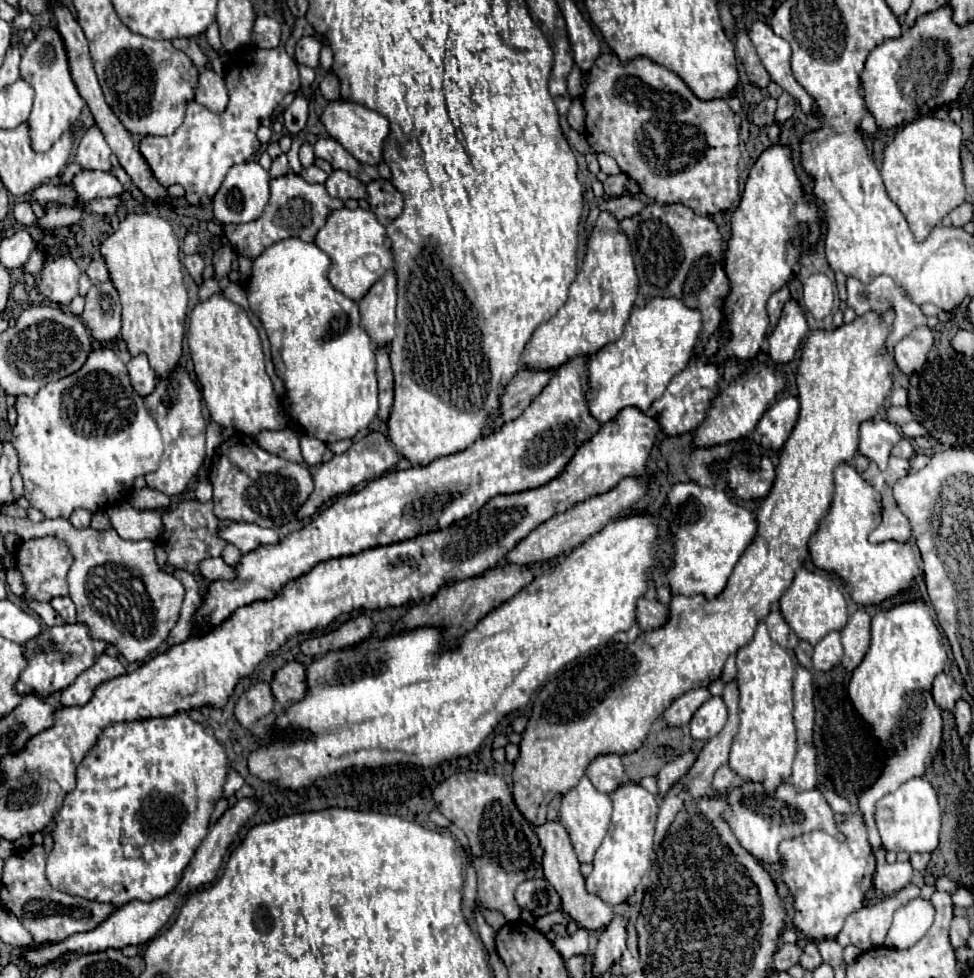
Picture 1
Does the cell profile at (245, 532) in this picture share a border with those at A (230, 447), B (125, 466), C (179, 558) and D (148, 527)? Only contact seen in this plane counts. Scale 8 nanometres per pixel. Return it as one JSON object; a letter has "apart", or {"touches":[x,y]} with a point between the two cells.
{"A":{"touches":[252,523]},"B":"apart","C":{"touches":[220,537]},"D":"apart"}

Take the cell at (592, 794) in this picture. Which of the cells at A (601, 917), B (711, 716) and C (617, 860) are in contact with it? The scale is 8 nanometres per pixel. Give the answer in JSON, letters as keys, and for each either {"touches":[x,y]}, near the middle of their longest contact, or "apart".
{"A":{"touches":[569,839]},"B":"apart","C":{"touches":[607,828]}}

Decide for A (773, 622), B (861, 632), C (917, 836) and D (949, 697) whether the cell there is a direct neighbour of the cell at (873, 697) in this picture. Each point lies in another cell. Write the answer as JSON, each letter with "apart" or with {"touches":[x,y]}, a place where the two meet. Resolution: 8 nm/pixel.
{"A":"apart","B":{"touches":[869,644]},"C":{"touches":[897,788]},"D":{"touches":[931,692]}}

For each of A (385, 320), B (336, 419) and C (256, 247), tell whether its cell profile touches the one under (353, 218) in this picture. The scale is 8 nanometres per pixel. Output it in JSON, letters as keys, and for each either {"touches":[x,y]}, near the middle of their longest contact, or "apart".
{"A":{"touches":[375,282]},"B":{"touches":[327,274]},"C":{"touches":[325,222]}}

